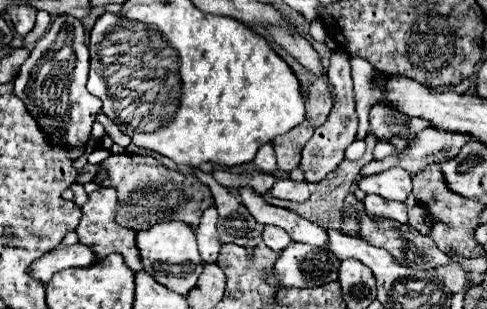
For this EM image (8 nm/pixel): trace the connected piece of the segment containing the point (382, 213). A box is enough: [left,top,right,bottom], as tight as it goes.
[363,195,407,223]

